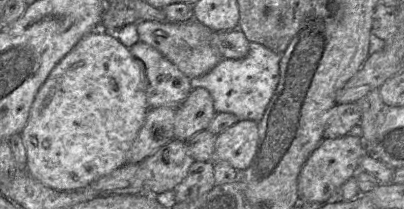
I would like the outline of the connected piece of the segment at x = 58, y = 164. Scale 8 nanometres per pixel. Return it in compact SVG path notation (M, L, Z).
M102 29L88 33L56 64L35 96L27 123L20 133L27 153L26 171L36 181L56 190L84 189L91 182L126 164L127 152L143 126L149 109L146 96L146 78L140 61L131 54L128 47L119 41L115 33Z

